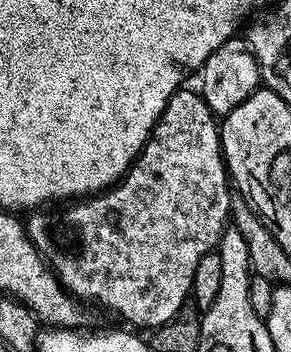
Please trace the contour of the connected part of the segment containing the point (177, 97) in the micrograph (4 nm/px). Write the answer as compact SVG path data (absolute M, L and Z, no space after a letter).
M180 88L173 97L166 99L164 106L167 107L156 120L155 131L152 134L150 131L121 181L104 194L92 193L84 197L68 212L67 218L79 237L76 254L57 246L41 219L31 218L25 222L31 242L54 270L68 294L74 294L84 303L96 302L112 310L117 317L132 322L127 323L132 327L163 326L184 309L183 301L188 301L197 264L201 264L203 257L218 247L219 237L229 226L233 190L223 161L223 147L219 144L220 123L205 104L202 93L195 91L194 94L187 89Z

